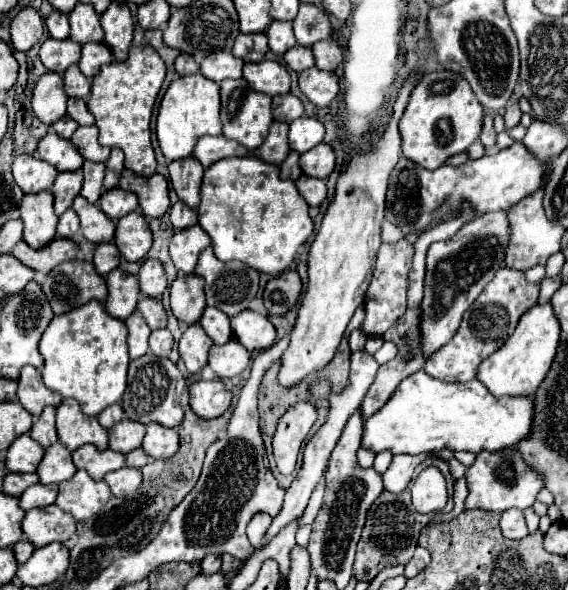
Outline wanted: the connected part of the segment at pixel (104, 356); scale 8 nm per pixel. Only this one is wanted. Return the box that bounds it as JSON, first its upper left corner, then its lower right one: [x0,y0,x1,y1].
[40,300,130,416]

